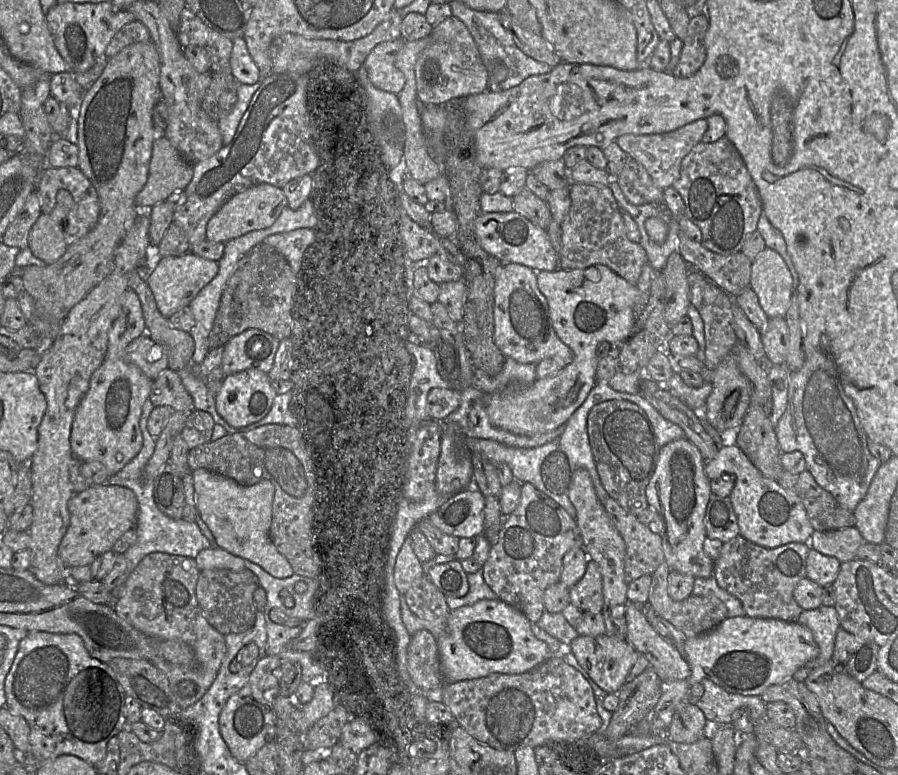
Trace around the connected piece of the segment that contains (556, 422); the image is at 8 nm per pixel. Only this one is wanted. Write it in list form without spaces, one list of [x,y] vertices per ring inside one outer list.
[[[597,264],[572,270],[558,267],[554,271],[538,271],[537,284],[547,300],[552,326],[559,339],[573,352],[573,360],[557,375],[536,379],[529,388],[503,389],[494,393],[486,393],[488,395],[486,412],[490,423],[497,428],[522,436],[548,433],[566,424],[596,384],[596,371],[600,356],[606,354],[611,345],[620,345],[627,340],[636,323],[633,310],[638,296],[636,285],[630,284],[606,265]]]

